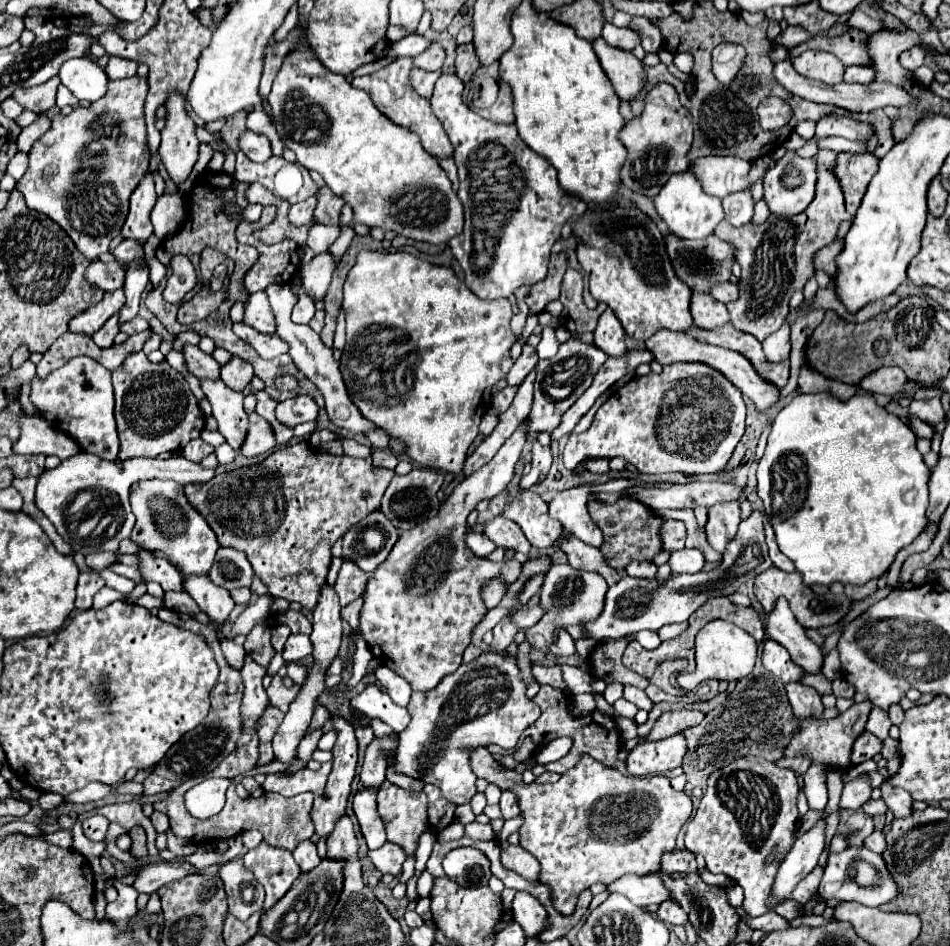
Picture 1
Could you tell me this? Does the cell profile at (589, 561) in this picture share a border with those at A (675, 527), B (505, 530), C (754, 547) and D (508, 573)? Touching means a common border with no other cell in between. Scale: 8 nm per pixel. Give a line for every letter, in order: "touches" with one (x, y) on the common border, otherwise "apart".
A: apart
B: apart
C: touches (616, 581)
D: apart

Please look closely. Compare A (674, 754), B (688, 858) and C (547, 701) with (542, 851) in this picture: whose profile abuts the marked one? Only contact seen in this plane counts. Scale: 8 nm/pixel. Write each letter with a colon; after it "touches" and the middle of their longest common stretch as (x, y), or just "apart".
A: touches (643, 776)
B: touches (662, 856)
C: touches (596, 760)

